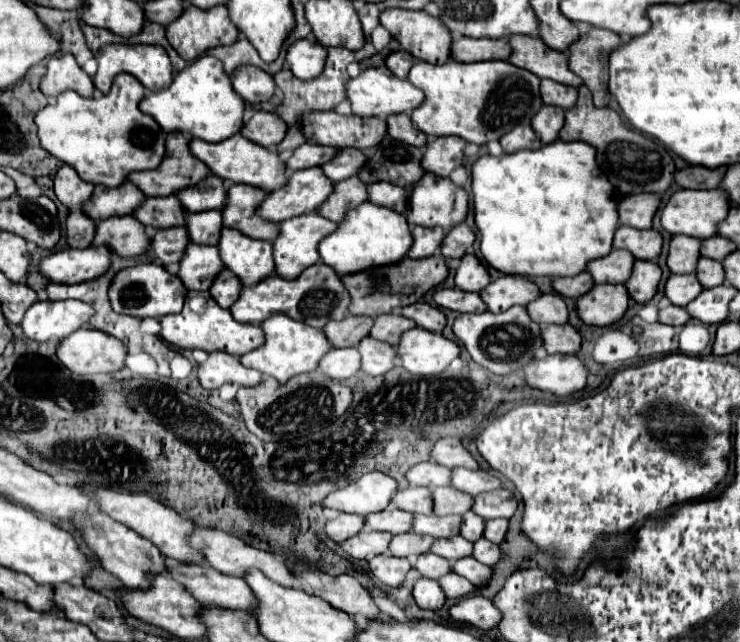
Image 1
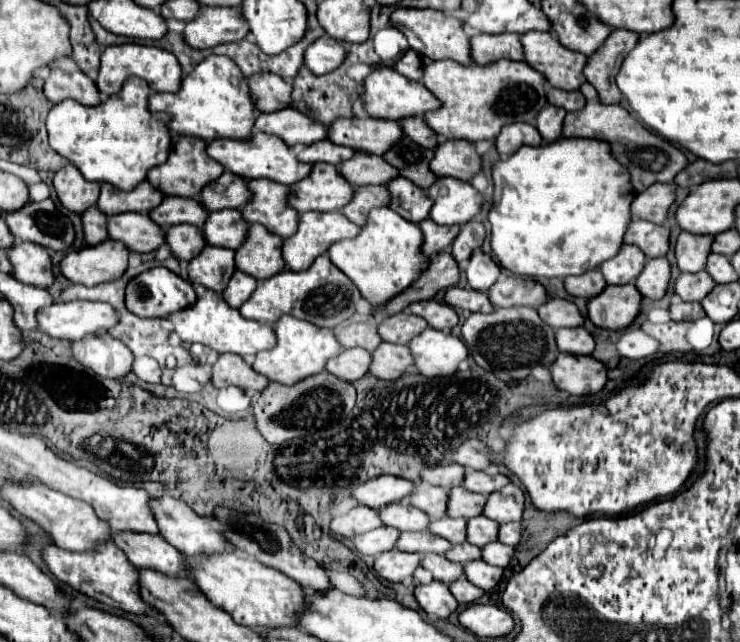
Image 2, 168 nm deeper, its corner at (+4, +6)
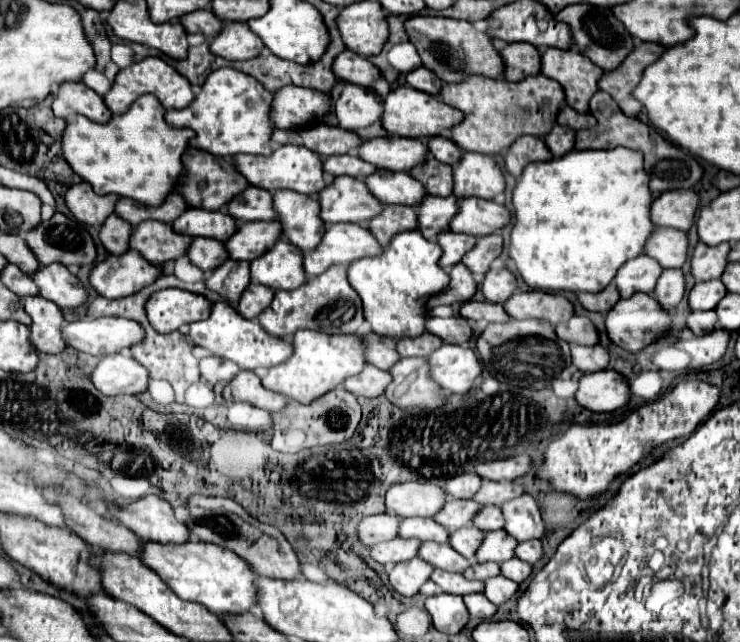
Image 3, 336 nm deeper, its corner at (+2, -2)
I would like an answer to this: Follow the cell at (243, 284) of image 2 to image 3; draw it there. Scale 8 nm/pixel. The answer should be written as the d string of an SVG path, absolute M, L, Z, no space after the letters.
M250 283L250 287L244 291L244 295L242 295L236 309L246 319L256 319L270 305L272 297L274 297L274 291L270 287Z

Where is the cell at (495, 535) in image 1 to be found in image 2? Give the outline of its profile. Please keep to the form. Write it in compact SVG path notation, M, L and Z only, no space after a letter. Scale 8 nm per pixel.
M514 521L514 523L504 523L504 525L500 525L500 529L498 529L498 541L504 543L504 545L510 545L510 547L518 545L520 535L522 535L522 525L520 525L518 521Z

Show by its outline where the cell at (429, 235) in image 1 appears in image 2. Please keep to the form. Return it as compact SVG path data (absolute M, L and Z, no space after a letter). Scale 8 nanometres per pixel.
M424 219L418 223L420 229L422 229L422 235L424 235L424 241L422 241L422 253L426 257L432 257L440 251L446 251L450 249L452 245L452 239L458 235L460 227L458 225L452 225L452 227L442 227L442 225L436 225L434 221L430 219Z

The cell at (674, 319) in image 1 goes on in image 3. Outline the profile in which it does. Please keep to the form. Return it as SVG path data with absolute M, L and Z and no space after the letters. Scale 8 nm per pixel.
M692 311L688 315L688 329L692 329L696 335L706 335L718 327L716 311Z

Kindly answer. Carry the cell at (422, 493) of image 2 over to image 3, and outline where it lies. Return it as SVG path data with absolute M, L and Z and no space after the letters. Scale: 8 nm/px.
M448 499L444 509L438 515L434 515L434 521L448 527L450 531L456 531L460 527L472 525L472 519L474 519L474 515L478 515L480 509L482 509L482 505L478 505L476 501Z

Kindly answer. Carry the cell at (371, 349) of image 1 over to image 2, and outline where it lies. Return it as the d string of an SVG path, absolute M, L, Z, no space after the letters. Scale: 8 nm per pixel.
M382 341L376 351L372 351L372 367L370 373L380 379L396 379L406 369L414 371L412 355L406 345L394 345Z

